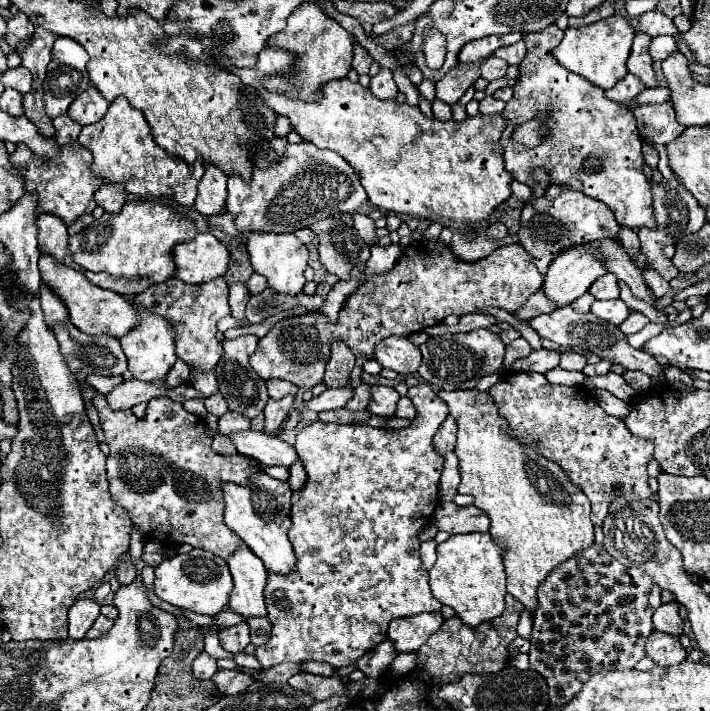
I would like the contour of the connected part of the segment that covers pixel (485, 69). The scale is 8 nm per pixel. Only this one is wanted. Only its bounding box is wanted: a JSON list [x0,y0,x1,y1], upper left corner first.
[481,55,507,81]

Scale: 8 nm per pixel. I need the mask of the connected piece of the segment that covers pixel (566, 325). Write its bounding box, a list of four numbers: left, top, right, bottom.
[531,305,665,377]

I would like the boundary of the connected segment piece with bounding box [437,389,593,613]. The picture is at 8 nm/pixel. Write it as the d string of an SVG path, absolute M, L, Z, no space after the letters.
M461 389L461 391L439 391L437 393L449 407L449 413L457 421L457 445L455 455L459 457L459 493L471 495L475 499L475 507L485 511L491 519L491 537L505 545L505 571L507 571L507 593L519 599L529 613L535 613L537 599L535 589L547 575L559 567L559 563L573 559L579 551L591 547L593 543L593 525L591 525L591 505L583 491L573 485L557 463L541 457L531 443L519 443L517 437L511 435L507 421L499 415L493 399L477 389Z

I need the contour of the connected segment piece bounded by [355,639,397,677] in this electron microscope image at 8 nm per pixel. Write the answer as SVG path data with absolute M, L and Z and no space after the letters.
M385 639L379 647L367 651L367 655L363 655L359 661L355 661L355 665L367 677L381 677L385 673L385 669L393 663L395 657L397 657L397 651L395 651L391 639Z

